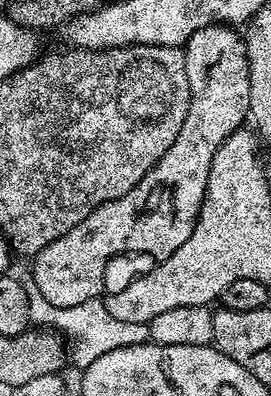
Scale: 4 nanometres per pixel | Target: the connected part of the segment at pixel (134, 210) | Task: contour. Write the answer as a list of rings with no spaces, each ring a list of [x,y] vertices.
[[[207,26],[206,28],[198,28],[198,32],[194,32],[194,36],[190,36],[190,40],[184,43],[182,49],[186,56],[186,80],[190,80],[190,104],[186,112],[186,120],[182,120],[182,128],[178,132],[178,136],[174,136],[174,142],[170,144],[170,148],[166,148],[166,154],[162,156],[162,160],[158,160],[158,164],[154,164],[154,168],[150,168],[150,172],[146,172],[142,176],[142,180],[138,180],[138,184],[134,184],[134,188],[130,188],[130,192],[126,192],[126,196],[118,196],[118,200],[110,200],[106,204],[94,208],[90,212],[90,216],[86,216],[86,220],[82,220],[82,224],[70,228],[70,232],[58,236],[58,240],[46,244],[46,248],[42,248],[42,252],[38,252],[31,259],[33,282],[31,282],[31,285],[34,287],[34,290],[34,285],[36,285],[37,292],[50,305],[57,306],[57,311],[65,312],[65,310],[73,308],[76,304],[84,304],[86,300],[94,300],[95,298],[101,297],[105,293],[104,273],[108,270],[108,261],[115,254],[149,254],[152,260],[156,262],[165,262],[167,258],[174,256],[174,252],[178,252],[178,248],[182,248],[182,244],[186,244],[186,240],[190,240],[190,232],[194,232],[194,224],[198,220],[200,209],[206,196],[206,180],[210,178],[210,164],[214,162],[214,152],[218,152],[218,148],[222,148],[226,136],[230,136],[234,131],[241,129],[249,121],[250,64],[246,56],[246,44],[244,43],[241,31],[231,26]]]

